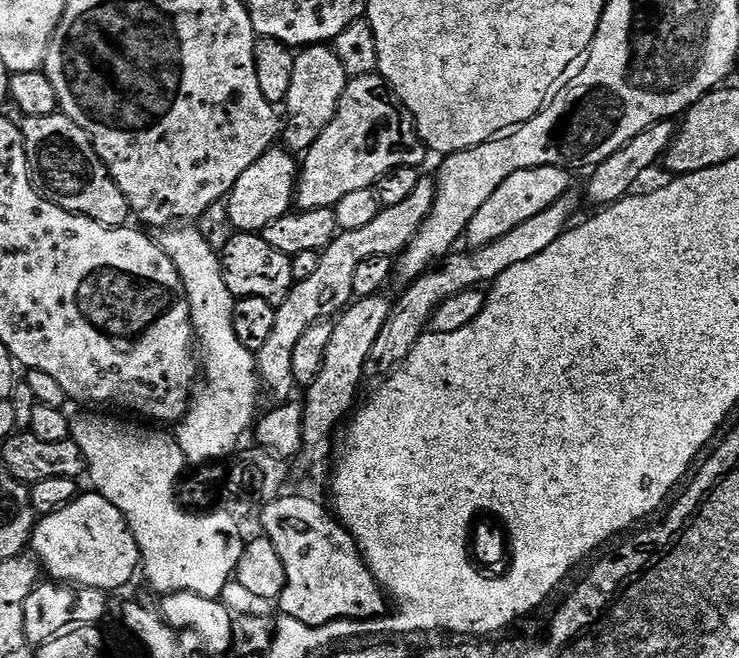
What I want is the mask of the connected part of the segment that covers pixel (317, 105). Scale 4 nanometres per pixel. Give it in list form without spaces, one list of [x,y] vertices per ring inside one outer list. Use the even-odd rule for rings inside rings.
[[[323,44],[299,49],[295,57],[294,78],[290,78],[290,90],[286,101],[288,125],[285,128],[283,125],[282,128],[282,144],[293,154],[303,154],[310,146],[314,146],[314,142],[318,142],[322,130],[330,126],[350,77],[342,62],[338,62],[336,52]]]

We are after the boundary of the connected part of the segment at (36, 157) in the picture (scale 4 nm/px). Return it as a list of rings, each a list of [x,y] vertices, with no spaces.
[[[63,114],[23,121],[24,149],[28,174],[36,193],[67,212],[90,218],[107,228],[122,228],[129,223],[128,203],[114,178],[93,150],[86,130]]]

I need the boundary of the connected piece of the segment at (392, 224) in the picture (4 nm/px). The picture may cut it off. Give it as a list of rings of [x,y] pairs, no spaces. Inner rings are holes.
[[[420,179],[418,186],[414,186],[414,191],[404,201],[398,202],[398,206],[381,208],[374,222],[362,226],[362,230],[340,232],[320,253],[320,261],[314,274],[310,274],[310,278],[293,283],[290,294],[276,308],[274,330],[270,330],[270,338],[266,338],[266,343],[255,353],[256,372],[260,375],[263,391],[267,395],[269,392],[274,398],[273,401],[287,401],[293,395],[292,388],[297,387],[292,359],[294,346],[298,346],[298,338],[306,334],[311,324],[335,317],[353,303],[352,279],[354,270],[358,270],[358,262],[366,262],[366,258],[399,257],[418,234],[422,222],[426,222],[434,206],[435,197],[435,179]]]

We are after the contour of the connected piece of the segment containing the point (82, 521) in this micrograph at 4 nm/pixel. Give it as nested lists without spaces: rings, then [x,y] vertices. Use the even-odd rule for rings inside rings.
[[[88,490],[85,496],[84,493],[77,495],[76,499],[66,506],[54,510],[48,516],[39,517],[36,527],[32,529],[30,548],[41,569],[47,575],[49,572],[53,581],[80,588],[96,588],[105,594],[112,594],[115,588],[126,587],[138,576],[138,569],[142,564],[140,547],[126,518],[120,513],[118,506],[111,504],[105,496],[101,496],[95,490]]]

